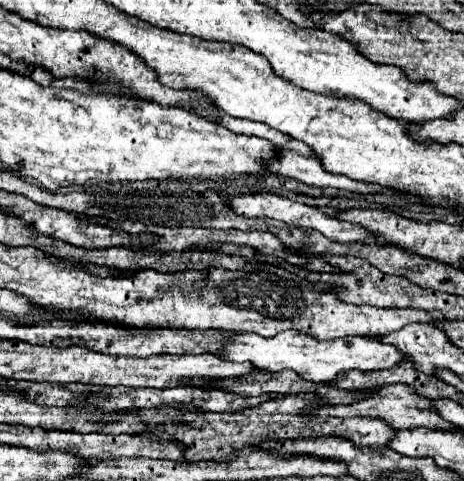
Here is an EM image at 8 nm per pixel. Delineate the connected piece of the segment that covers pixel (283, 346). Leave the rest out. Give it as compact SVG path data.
M292 330L280 332L272 338L264 338L256 334L236 334L220 352L220 356L232 362L252 362L258 370L268 370L268 372L294 370L304 380L312 380L312 382L332 382L332 378L338 378L348 370L370 372L370 370L392 368L408 360L404 358L404 354L400 354L400 350L396 350L396 346L384 344L376 336L318 340L312 338L310 334L296 334Z

